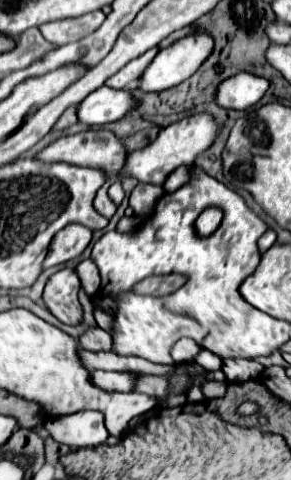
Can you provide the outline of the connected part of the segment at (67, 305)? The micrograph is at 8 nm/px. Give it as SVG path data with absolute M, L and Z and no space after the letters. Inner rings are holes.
M59 269L57 273L53 273L45 285L43 291L43 301L45 307L61 321L67 325L77 325L83 317L77 293L81 289L79 277L75 273L75 269Z

